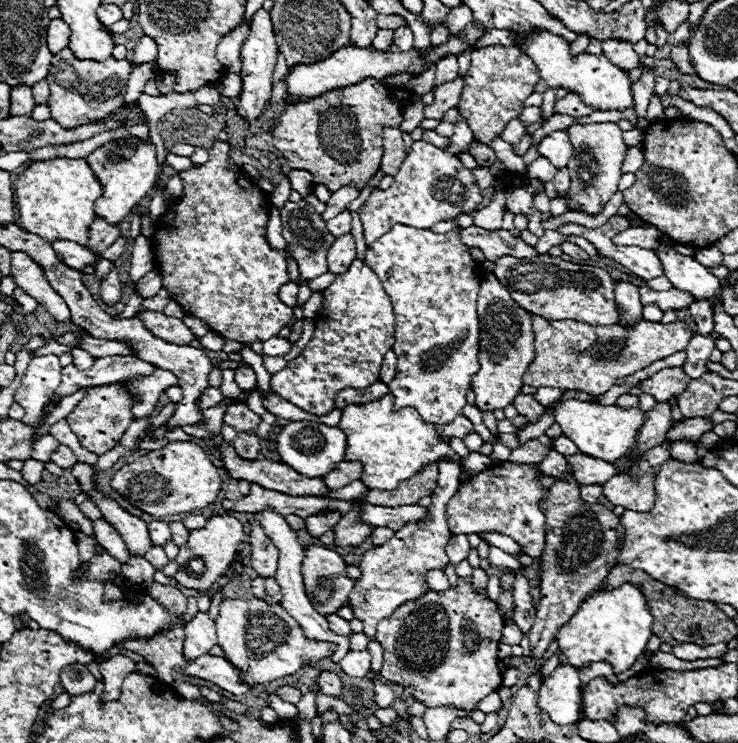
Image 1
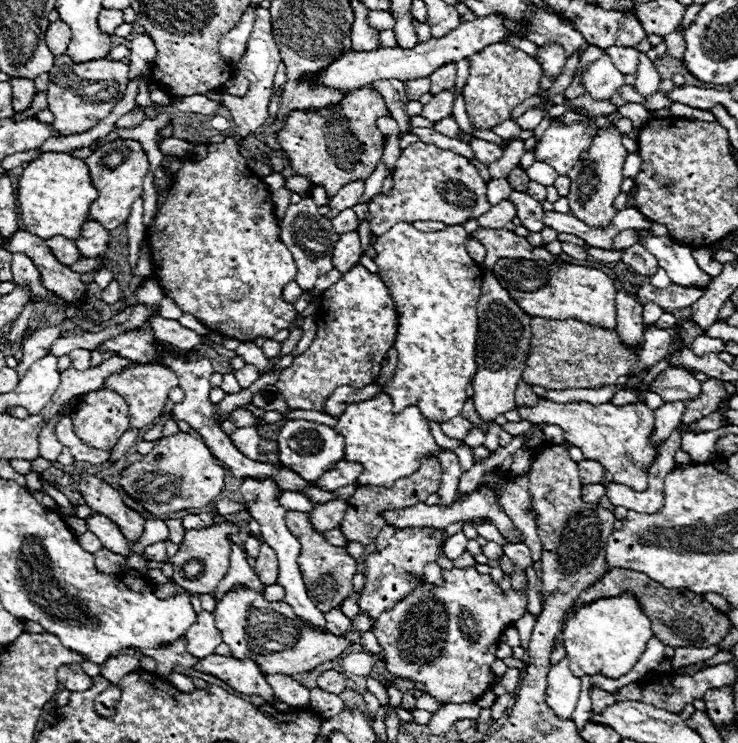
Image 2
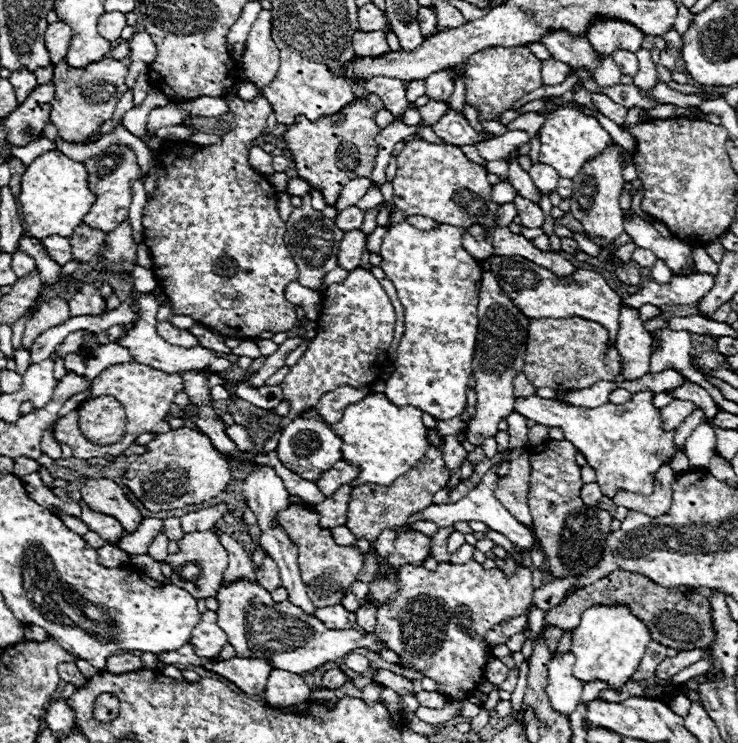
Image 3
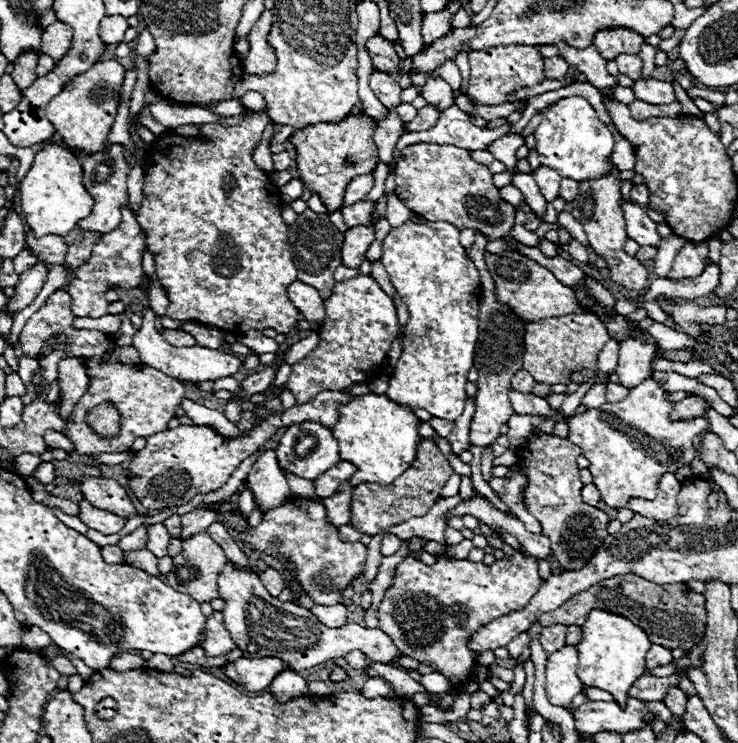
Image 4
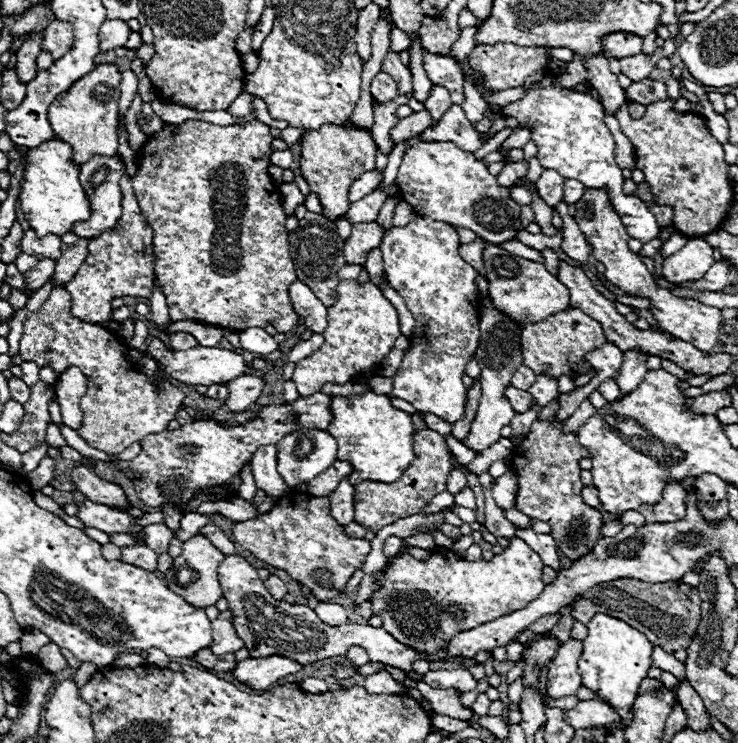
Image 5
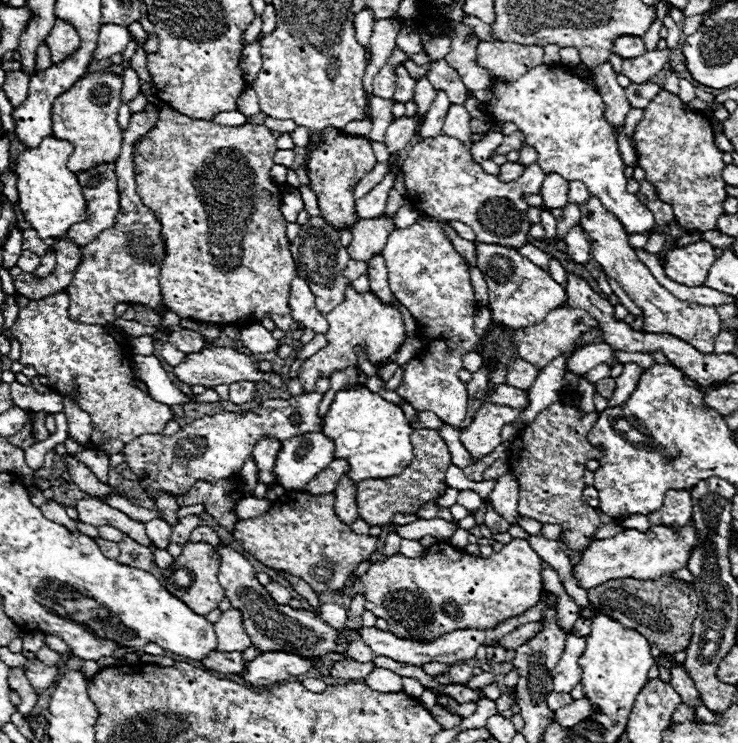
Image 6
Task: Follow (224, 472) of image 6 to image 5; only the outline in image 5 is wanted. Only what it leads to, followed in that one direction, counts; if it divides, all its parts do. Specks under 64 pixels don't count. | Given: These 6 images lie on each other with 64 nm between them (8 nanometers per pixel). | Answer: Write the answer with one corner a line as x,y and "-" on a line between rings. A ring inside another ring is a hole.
318,392
308,398
298,398
292,404
266,406
260,410
258,418
246,426
228,424
222,428
216,422
202,420
184,424
172,432
164,430
162,434
148,434
142,438
142,452
130,460
130,470
140,478
134,480
136,494
146,506
152,508
160,508
162,504
184,504
198,488
212,488
230,480
260,446
276,444
286,434
302,428
326,430
332,422
330,404
332,396

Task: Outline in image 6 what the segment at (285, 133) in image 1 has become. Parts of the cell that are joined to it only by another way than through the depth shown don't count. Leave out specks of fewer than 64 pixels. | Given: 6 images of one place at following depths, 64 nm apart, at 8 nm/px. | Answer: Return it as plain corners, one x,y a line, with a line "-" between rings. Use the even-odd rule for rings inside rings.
328,126
324,132
318,132
310,138
306,148
306,168
310,178
310,190
318,196
318,206
322,218
334,224
338,230
352,228
358,218
354,214
354,184
376,166
376,156
372,144
364,136
348,136
342,130

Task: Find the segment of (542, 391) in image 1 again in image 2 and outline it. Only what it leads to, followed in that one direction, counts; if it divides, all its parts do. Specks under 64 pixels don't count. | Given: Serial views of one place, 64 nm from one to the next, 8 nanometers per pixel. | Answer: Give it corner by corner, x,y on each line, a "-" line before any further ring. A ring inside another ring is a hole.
610,385
606,388
597,389
576,389
569,388
566,390
546,390
544,400
552,400
552,402
566,403
566,402
590,402
594,406
598,404
606,404
610,402
612,394
618,390
624,389
624,385

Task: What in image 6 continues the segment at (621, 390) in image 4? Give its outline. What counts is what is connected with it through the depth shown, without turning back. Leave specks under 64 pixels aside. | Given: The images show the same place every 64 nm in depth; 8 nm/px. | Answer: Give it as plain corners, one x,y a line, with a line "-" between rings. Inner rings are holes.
610,376
596,382
596,392
598,392
600,396
604,396
606,400
614,394
614,390
616,390
616,382
614,382
614,378
610,378

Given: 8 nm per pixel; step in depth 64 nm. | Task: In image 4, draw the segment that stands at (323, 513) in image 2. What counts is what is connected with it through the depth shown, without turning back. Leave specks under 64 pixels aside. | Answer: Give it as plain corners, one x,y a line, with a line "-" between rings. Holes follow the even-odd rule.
342,482
336,494
322,500
330,524
344,526
350,522
350,500
352,500
352,486
348,482

